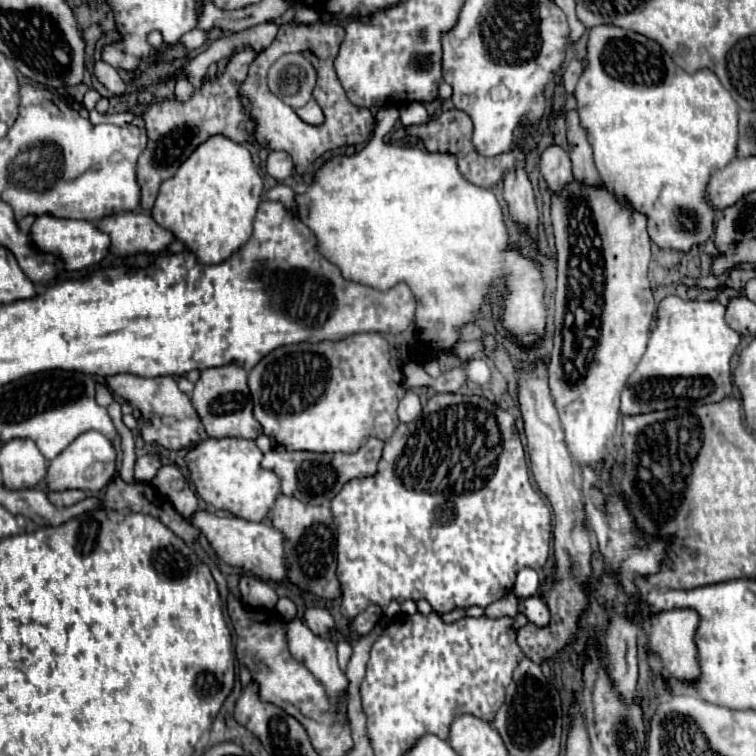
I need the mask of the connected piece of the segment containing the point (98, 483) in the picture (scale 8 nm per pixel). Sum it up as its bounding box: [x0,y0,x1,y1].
[48,430,116,492]

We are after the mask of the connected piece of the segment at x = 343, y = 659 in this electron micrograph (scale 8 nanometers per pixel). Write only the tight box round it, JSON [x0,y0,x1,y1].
[338,640,352,670]

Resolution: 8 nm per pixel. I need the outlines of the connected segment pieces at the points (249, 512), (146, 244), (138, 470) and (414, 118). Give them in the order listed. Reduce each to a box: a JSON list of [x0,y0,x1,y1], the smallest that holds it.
[[186,438,280,522],[98,212,174,256],[134,454,162,482],[400,102,430,126]]

